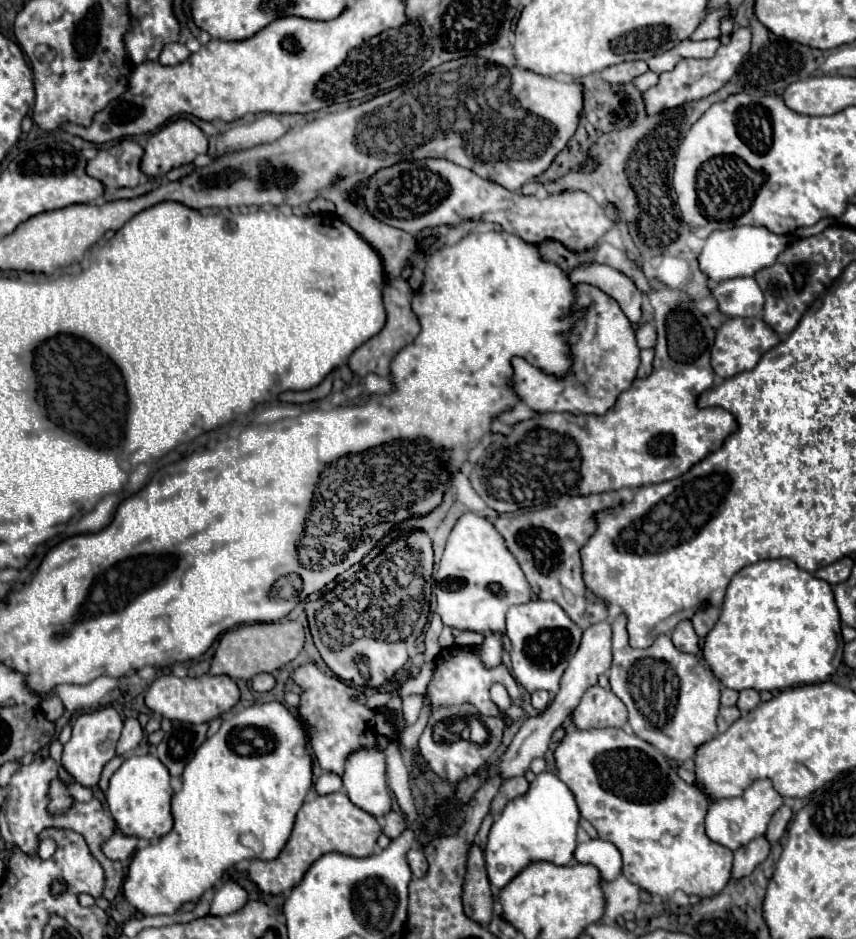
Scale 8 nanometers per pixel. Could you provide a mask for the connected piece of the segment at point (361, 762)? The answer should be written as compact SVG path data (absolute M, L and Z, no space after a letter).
M384 748L354 750L344 764L344 788L350 800L376 818L390 812L390 790L386 784Z

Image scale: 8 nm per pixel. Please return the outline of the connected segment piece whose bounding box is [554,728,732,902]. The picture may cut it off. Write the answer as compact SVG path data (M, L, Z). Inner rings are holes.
M620 728L574 730L574 732L568 732L568 734L564 736L564 740L560 742L560 746L558 746L556 752L554 752L554 758L556 758L556 768L558 768L558 772L560 772L560 780L562 780L562 782L570 788L570 792L576 796L576 804L580 806L580 814L598 830L598 836L600 836L602 840L612 842L612 844L620 850L622 862L624 862L622 874L624 874L630 882L642 886L642 888L648 890L652 896L660 896L664 902L670 900L676 890L684 890L688 896L690 896L690 894L696 894L696 896L700 896L700 898L710 898L710 896L716 896L718 892L722 892L722 888L728 884L728 880L730 880L730 876L732 876L732 850L726 848L726 846L722 846L722 844L712 842L712 840L706 836L706 832L704 832L704 818L706 818L706 812L708 812L708 800L706 800L706 796L704 796L696 786L686 784L686 782L676 774L672 762L670 762L668 758L664 758L664 754L662 754L658 748L654 748L650 742L646 742L646 740L634 736L634 734L626 734L626 732L620 730Z

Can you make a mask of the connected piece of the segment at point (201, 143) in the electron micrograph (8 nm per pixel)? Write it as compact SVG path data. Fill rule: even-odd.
M178 118L150 136L142 158L142 172L146 176L166 174L170 168L188 164L198 154L206 154L206 150L206 134L190 120Z

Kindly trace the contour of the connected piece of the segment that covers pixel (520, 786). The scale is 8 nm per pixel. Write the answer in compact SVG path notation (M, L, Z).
M524 776L508 778L508 780L502 784L502 788L498 790L498 796L492 800L492 808L490 808L492 814L500 814L502 808L506 806L506 802L512 800L512 798L516 798L516 796L522 796L522 794L526 792L526 788L528 788L528 782L526 782Z

